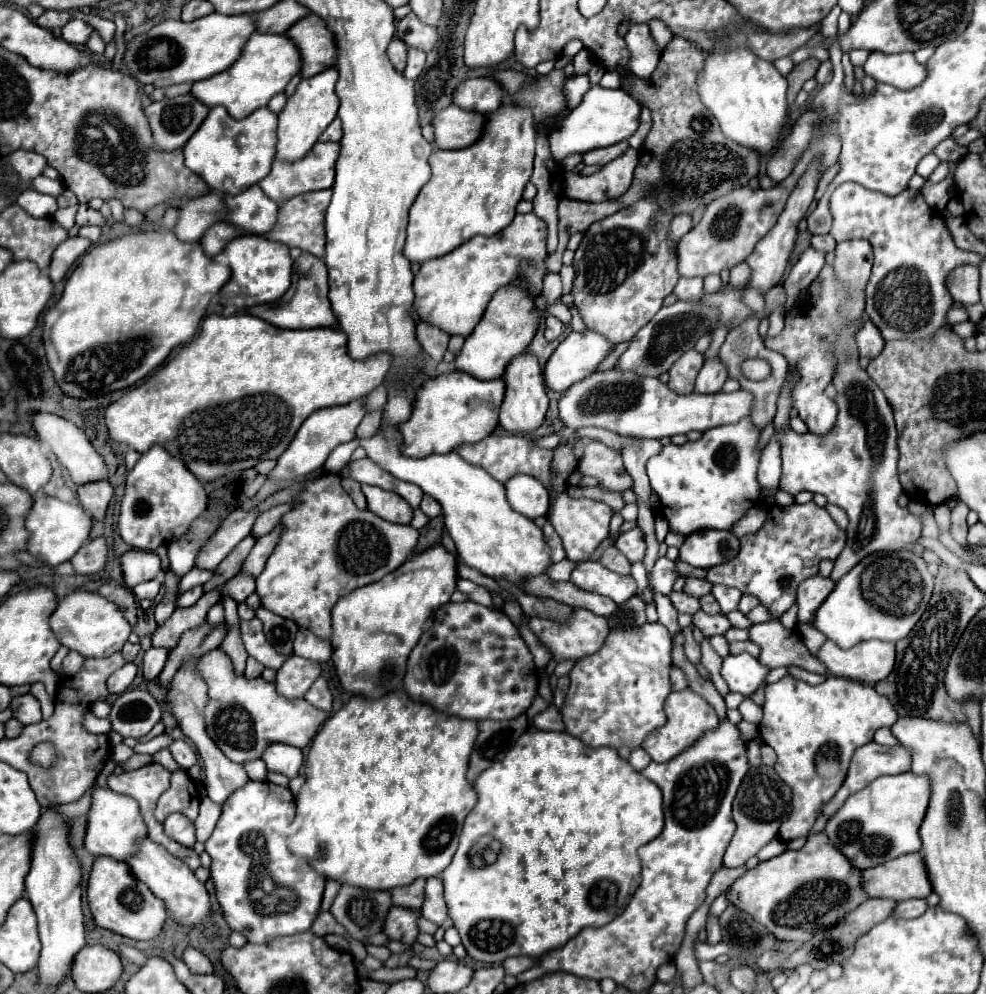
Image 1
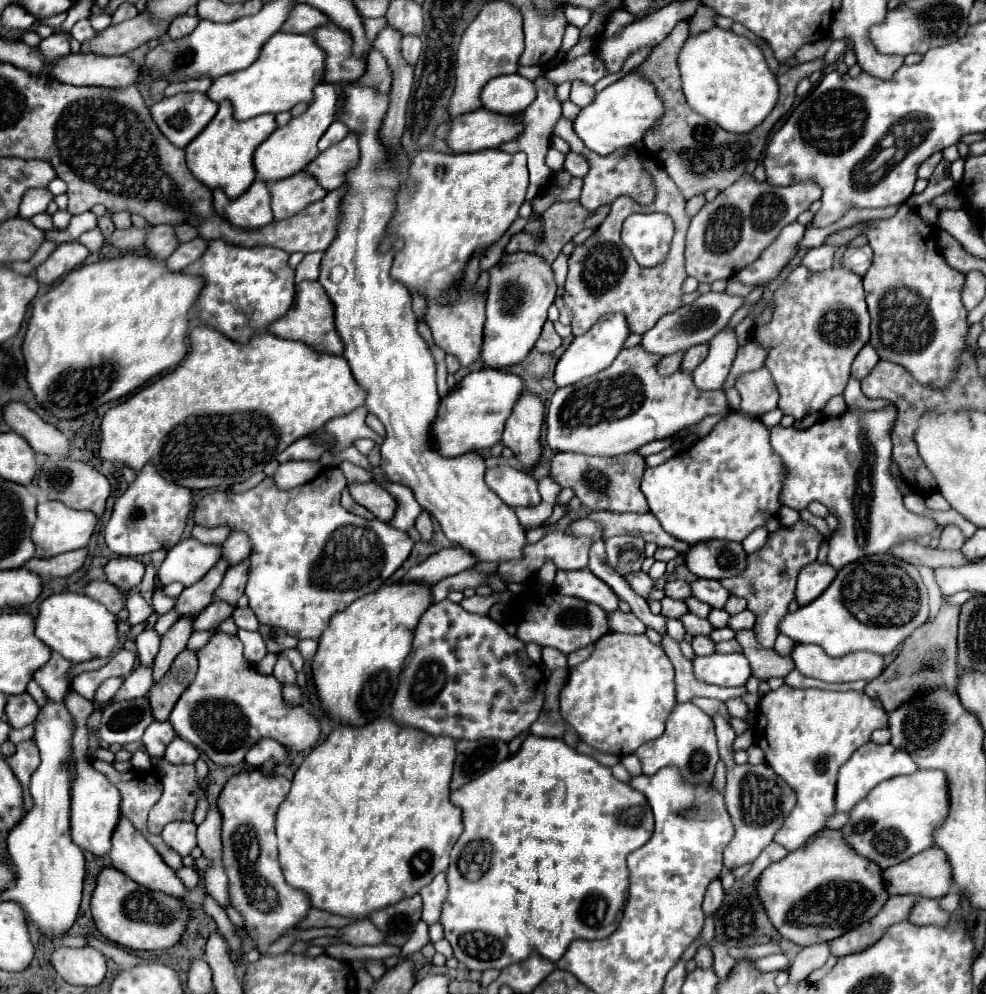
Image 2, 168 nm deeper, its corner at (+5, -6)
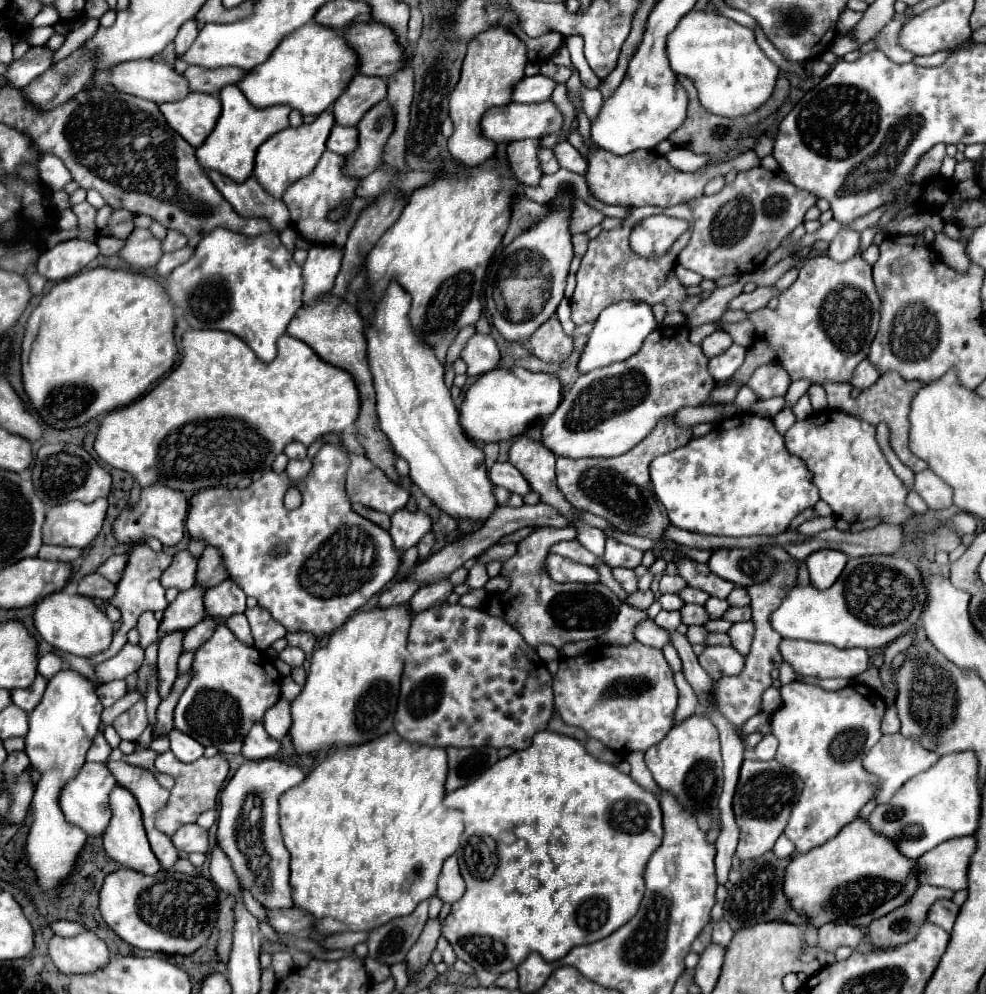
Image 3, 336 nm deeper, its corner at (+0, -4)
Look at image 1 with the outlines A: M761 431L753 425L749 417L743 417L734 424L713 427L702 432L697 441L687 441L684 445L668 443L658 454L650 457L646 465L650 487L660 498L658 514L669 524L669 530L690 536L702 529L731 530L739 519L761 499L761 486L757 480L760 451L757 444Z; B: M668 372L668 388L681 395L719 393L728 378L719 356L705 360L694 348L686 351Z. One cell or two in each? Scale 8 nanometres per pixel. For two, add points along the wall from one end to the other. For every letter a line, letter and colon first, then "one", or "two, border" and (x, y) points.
A: one
B: two, border (705, 360), (694, 379), (694, 391)

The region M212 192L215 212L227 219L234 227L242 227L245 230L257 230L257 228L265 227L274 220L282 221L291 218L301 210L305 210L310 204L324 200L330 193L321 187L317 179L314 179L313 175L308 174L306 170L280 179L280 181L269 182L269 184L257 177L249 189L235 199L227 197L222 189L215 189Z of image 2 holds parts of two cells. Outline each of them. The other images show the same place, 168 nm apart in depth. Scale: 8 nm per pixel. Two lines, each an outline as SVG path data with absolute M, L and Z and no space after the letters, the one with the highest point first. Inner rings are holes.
M306 170L300 171L291 177L267 184L270 194L271 209L275 221L282 221L297 215L310 204L317 203L330 191L321 187L313 175Z
M255 178L249 189L235 199L227 197L222 189L212 192L215 212L234 227L257 230L274 221L268 187L261 178Z

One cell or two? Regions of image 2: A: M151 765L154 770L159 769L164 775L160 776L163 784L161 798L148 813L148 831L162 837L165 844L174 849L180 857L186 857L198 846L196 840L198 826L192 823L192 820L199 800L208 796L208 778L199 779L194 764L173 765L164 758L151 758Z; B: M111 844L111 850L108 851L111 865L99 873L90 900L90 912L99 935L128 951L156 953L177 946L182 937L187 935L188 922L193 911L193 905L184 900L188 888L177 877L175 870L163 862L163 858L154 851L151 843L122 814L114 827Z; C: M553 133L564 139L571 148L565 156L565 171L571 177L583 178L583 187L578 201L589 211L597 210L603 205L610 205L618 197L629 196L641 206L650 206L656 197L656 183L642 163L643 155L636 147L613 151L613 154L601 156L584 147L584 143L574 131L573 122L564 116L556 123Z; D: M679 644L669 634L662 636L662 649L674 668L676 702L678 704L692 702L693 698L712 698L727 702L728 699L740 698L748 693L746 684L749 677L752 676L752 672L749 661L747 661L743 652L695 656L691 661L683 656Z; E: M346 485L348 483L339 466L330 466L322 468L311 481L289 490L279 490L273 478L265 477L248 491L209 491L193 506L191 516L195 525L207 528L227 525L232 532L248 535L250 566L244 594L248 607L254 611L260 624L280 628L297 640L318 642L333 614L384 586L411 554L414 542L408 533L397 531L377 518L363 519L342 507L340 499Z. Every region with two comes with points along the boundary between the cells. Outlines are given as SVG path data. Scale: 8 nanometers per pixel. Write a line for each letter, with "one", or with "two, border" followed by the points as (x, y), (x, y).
A: two, border (191, 822), (173, 820), (162, 829), (160, 835)
B: two, border (110, 865), (152, 890), (164, 891), (167, 894), (183, 897)
C: two, border (571, 150), (581, 154), (586, 160), (588, 170), (584, 178)
D: two, border (692, 661), (693, 674), (698, 680), (721, 686), (745, 685)
E: one

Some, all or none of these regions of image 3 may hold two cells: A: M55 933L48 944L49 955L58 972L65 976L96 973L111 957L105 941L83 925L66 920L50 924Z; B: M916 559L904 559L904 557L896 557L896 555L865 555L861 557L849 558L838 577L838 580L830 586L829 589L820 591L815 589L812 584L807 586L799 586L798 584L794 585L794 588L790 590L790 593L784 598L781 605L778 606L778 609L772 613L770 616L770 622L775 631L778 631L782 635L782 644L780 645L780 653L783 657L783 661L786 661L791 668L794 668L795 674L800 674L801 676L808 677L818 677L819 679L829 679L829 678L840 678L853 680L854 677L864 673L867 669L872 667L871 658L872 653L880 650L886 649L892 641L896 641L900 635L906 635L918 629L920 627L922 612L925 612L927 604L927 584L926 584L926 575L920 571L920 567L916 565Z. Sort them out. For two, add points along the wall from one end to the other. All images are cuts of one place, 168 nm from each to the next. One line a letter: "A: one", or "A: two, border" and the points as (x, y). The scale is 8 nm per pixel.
A: two, border (86, 931), (84, 930), (73, 936), (54, 934)
B: two, border (783, 639), (794, 638), (826, 642), (838, 648), (859, 646), (866, 648), (871, 653)

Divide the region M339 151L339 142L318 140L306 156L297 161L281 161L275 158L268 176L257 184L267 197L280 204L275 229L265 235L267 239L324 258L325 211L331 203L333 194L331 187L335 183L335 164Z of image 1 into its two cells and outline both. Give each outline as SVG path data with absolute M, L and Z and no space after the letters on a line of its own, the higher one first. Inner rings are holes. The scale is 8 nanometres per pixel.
M318 140L306 153L306 156L297 161L281 161L281 159L275 158L270 173L257 185L267 197L280 205L292 197L297 197L298 194L330 189L335 183L335 164L339 151L339 142Z
M332 188L311 193L298 194L279 206L275 229L266 234L267 239L278 241L288 248L297 247L315 257L325 256L325 211L331 203Z

